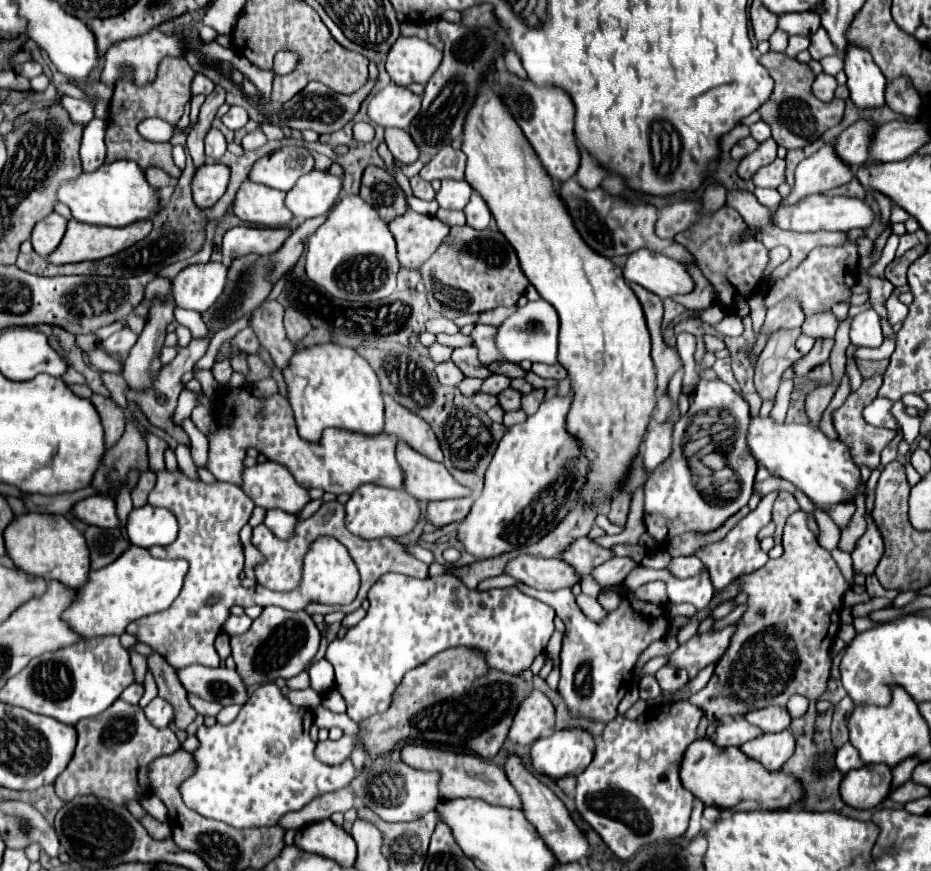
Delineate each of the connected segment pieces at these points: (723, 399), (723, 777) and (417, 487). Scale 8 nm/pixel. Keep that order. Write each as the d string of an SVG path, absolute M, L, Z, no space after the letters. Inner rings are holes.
M722 380L698 382L690 400L690 410L672 428L672 454L652 470L652 474L644 484L646 488L644 524L648 534L656 542L664 542L664 540L668 542L674 536L690 530L712 532L718 526L722 526L724 520L728 520L732 514L736 514L742 506L748 504L752 496L754 476L756 476L756 460L752 452L748 452L748 444L746 444L748 420L750 420L748 402L738 392L734 392L728 384L724 384ZM716 450L724 454L726 466L734 472L730 480L722 482L722 486L720 484L716 486L716 478L704 480L692 468L692 460L700 462L708 452L716 452ZM712 494L716 494L716 498L712 498Z
M708 738L694 740L684 752L680 766L680 780L704 806L718 806L730 810L778 810L802 798L802 786L790 774L768 772L760 762L748 758L740 748L720 748Z
M396 444L396 460L404 468L404 490L416 500L448 500L468 496L470 490L458 484L444 464L428 460L408 444Z

